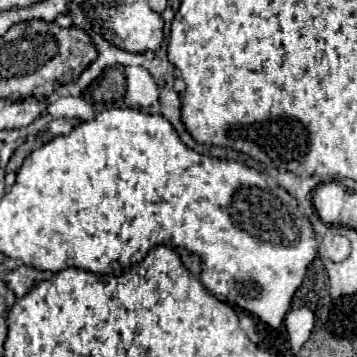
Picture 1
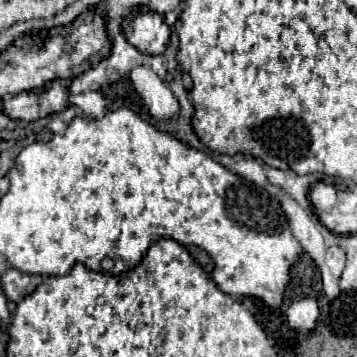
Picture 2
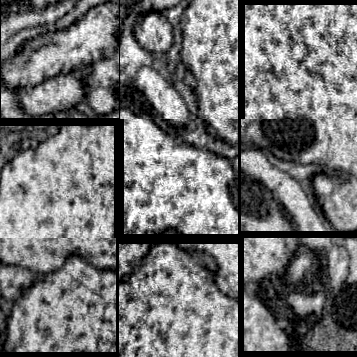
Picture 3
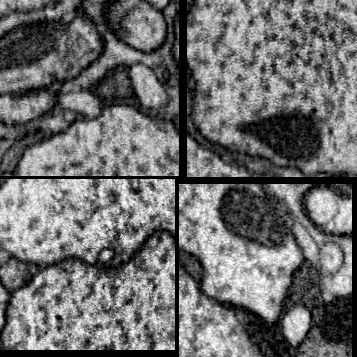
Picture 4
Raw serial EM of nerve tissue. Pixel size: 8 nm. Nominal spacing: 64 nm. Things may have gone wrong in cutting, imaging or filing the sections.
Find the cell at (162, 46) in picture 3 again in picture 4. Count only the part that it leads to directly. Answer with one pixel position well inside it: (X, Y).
(147, 28)

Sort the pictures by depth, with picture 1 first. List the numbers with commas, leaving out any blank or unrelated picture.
1, 4, 2, 3

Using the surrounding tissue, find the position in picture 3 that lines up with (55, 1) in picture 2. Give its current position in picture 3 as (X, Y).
(55, 0)

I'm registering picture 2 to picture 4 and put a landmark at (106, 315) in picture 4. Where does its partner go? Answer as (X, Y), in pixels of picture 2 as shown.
(110, 323)

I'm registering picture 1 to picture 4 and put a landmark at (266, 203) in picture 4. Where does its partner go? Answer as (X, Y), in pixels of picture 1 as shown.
(271, 198)

